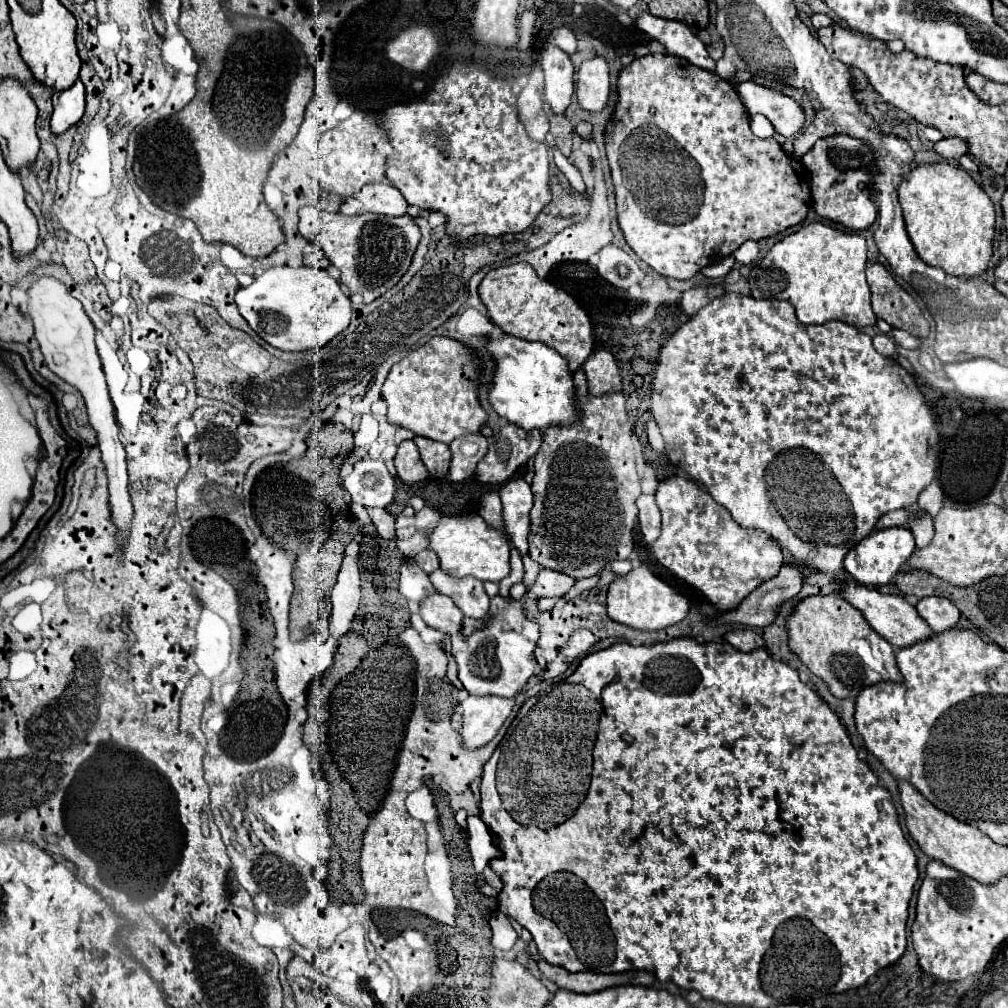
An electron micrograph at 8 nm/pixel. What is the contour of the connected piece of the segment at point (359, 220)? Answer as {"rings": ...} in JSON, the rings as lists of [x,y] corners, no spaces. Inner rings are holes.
{"rings":[[[302,207],[298,215],[300,233],[318,245],[318,249],[340,271],[340,283],[352,293],[360,293],[364,303],[378,299],[400,281],[400,277],[408,271],[420,243],[420,227],[410,215],[386,217],[362,213],[350,217],[342,213],[326,213],[318,207]]]}

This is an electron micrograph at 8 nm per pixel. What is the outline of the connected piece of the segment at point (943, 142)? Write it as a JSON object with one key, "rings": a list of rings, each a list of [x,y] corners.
{"rings":[[[954,137],[954,139],[940,139],[938,143],[934,143],[934,151],[944,159],[958,159],[968,151],[968,147],[962,139]]]}

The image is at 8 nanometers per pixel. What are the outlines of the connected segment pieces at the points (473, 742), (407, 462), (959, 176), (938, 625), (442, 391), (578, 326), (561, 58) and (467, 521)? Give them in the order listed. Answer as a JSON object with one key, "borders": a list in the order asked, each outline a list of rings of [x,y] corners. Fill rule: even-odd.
{"borders":[[[[470,695],[464,703],[464,723],[460,737],[466,747],[476,749],[494,739],[502,723],[508,719],[514,699],[506,697],[476,697]]],[[[402,441],[400,443],[398,453],[394,457],[394,463],[396,463],[398,477],[408,485],[418,483],[418,481],[428,477],[428,471],[424,467],[424,463],[420,461],[418,447],[414,445],[414,441]]],[[[948,163],[914,167],[898,187],[906,231],[918,257],[954,277],[978,277],[986,271],[994,251],[996,211],[982,187],[964,171]]],[[[926,597],[920,599],[916,605],[918,613],[922,615],[922,619],[936,631],[946,631],[950,627],[956,627],[958,619],[960,619],[960,611],[958,607],[944,597]]],[[[432,337],[422,349],[416,349],[416,353],[410,353],[390,369],[382,387],[382,397],[388,403],[388,421],[442,443],[478,433],[488,419],[478,399],[480,369],[474,349],[450,337]]],[[[514,263],[506,267],[490,269],[480,283],[480,299],[488,307],[490,319],[508,335],[522,337],[526,341],[542,341],[554,347],[560,355],[566,355],[570,371],[576,371],[594,351],[592,323],[586,311],[562,289],[538,277],[530,263]]],[[[546,45],[542,51],[542,71],[546,77],[546,87],[544,87],[544,99],[550,105],[550,109],[556,115],[564,115],[570,97],[572,97],[572,75],[574,75],[574,65],[560,47],[556,45]]],[[[466,515],[466,517],[442,517],[434,531],[428,535],[428,547],[438,555],[440,559],[440,569],[446,571],[448,575],[454,575],[458,579],[462,577],[476,577],[480,581],[502,581],[510,573],[510,551],[508,551],[508,541],[504,535],[500,535],[496,529],[492,529],[480,515]]]]}

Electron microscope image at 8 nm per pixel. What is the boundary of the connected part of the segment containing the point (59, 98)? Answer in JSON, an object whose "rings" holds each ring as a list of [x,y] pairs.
{"rings":[[[78,79],[70,89],[54,91],[54,115],[52,115],[52,133],[64,133],[70,125],[78,123],[84,115],[84,83]]]}

